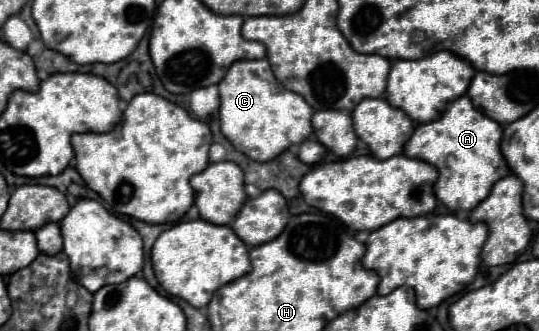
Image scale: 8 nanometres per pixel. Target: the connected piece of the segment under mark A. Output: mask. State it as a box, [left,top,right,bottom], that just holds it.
[403,95,509,213]

